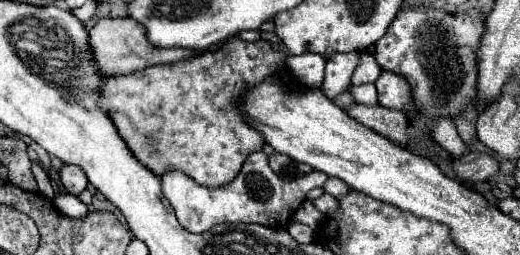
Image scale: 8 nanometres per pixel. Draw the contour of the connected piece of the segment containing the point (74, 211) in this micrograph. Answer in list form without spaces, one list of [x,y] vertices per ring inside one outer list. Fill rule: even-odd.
[[[59,193],[55,199],[55,207],[61,211],[61,213],[65,213],[65,215],[69,215],[69,217],[85,217],[87,213],[89,213],[89,209],[87,209],[87,205],[85,203],[81,203],[77,197],[73,197],[71,193]]]

